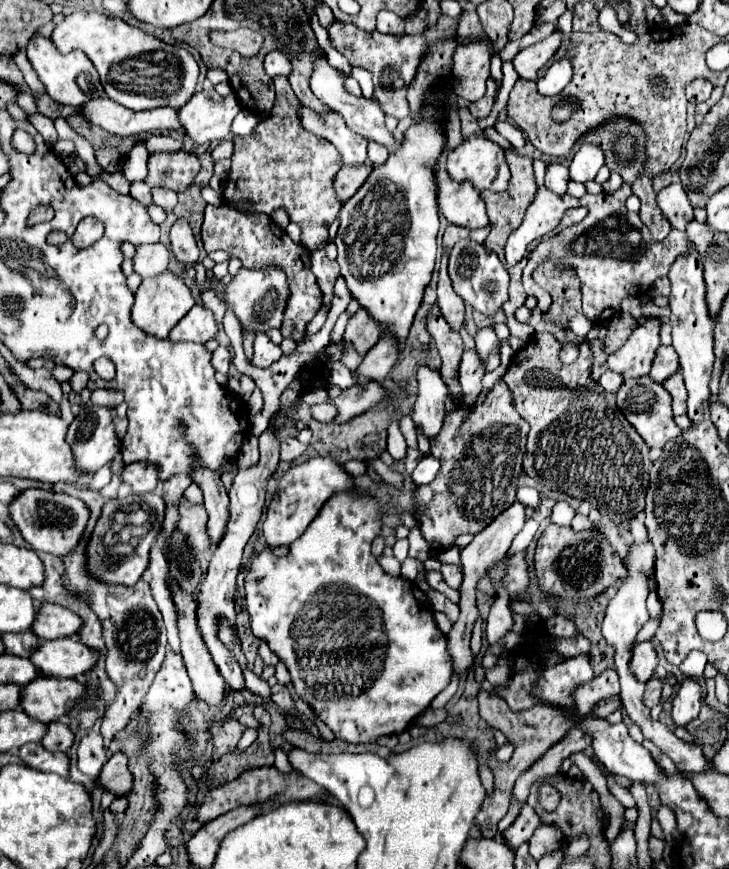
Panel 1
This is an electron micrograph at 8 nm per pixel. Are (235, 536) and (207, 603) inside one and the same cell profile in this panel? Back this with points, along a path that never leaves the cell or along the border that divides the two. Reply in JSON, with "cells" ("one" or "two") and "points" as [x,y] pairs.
{"cells":"one","points":[[214,594]]}

